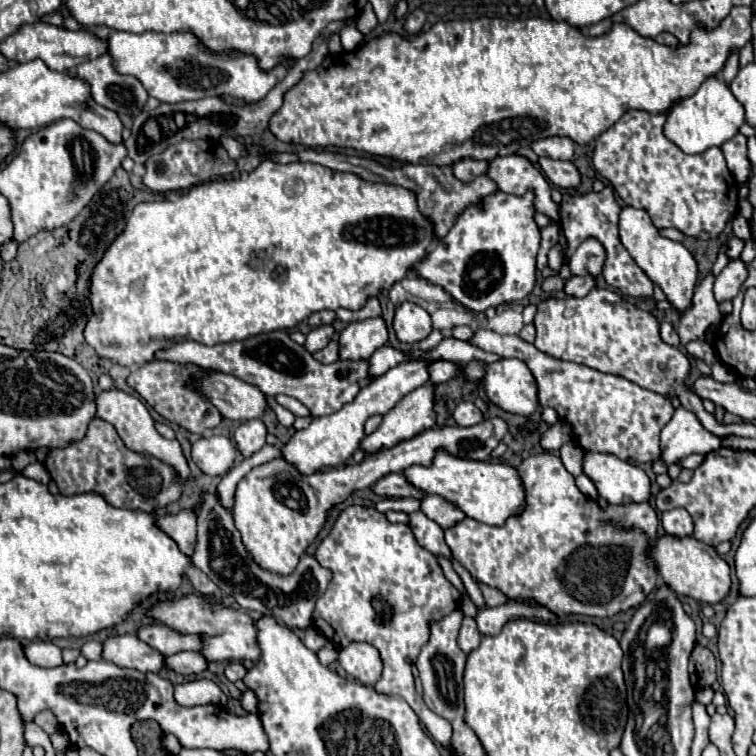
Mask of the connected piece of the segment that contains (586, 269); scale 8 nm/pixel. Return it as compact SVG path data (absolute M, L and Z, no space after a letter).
M585 240L577 252L569 260L569 270L573 276L593 276L597 278L603 272L605 264L605 248L601 246L599 240Z

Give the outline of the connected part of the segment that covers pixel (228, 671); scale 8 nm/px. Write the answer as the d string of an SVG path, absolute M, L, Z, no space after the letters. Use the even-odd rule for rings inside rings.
M227 662L227 664L225 664L225 676L227 676L231 682L243 678L245 674L247 674L247 670L245 670L243 664L239 664L239 662Z

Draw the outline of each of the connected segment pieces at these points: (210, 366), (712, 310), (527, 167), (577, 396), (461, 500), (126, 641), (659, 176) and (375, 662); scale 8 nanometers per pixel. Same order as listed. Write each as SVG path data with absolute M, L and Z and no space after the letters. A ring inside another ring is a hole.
M283 330L267 332L267 334L257 334L247 340L239 342L229 342L229 344L217 344L217 346L205 346L201 342L185 340L177 342L161 352L155 352L155 360L169 360L169 362L179 362L179 364L197 364L207 370L215 372L225 372L233 374L247 384L257 386L263 394L287 394L297 398L309 408L309 416L305 418L295 418L293 428L303 430L307 428L313 418L327 416L337 412L343 404L351 402L357 392L371 382L369 372L367 372L367 362L349 362L349 360L337 360L333 364L321 364L317 362L303 346L293 342L289 334Z
M709 272L695 290L693 306L687 312L683 312L677 324L677 334L683 346L691 340L703 338L707 328L717 326L723 320L723 314L719 312L717 300L713 296L713 282L715 282L715 276Z
M511 154L497 156L489 162L487 176L497 182L499 190L513 196L523 196L527 190L535 194L533 208L551 220L559 220L559 206L551 200L549 182L543 178L541 170L535 168L527 158Z
M479 328L473 332L469 344L495 352L503 358L519 358L533 372L539 386L541 406L553 406L567 424L573 428L575 440L585 450L609 452L619 456L621 460L633 462L655 462L661 456L659 448L659 432L671 420L675 408L667 396L645 390L623 376L603 374L583 364L555 360L535 350L533 344L521 340L519 336L503 336L489 328Z
M443 448L435 452L431 466L409 466L403 472L403 476L417 490L445 498L457 510L465 512L469 518L483 524L501 526L511 514L519 514L525 504L523 484L513 466L507 466L503 462L479 462L479 460L457 458L445 452Z
M115 636L103 642L103 660L123 668L135 668L139 672L165 670L165 656L137 636Z
M643 110L625 112L607 132L595 140L593 166L603 178L607 178L627 206L645 210L657 228L677 228L685 236L703 240L717 238L727 226L729 218L733 218L737 212L737 182L725 164L721 148L713 146L701 154L689 156L671 140L667 140L663 134L665 116L667 114L647 114Z
M349 644L339 652L339 662L361 684L373 686L381 678L381 654L371 644Z

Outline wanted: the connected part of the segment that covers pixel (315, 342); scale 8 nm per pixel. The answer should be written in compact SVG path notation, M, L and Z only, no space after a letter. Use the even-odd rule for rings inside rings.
M319 326L319 328L313 328L313 330L307 334L305 348L307 348L309 352L317 352L317 350L325 348L333 336L335 336L335 328L333 328L333 326Z

